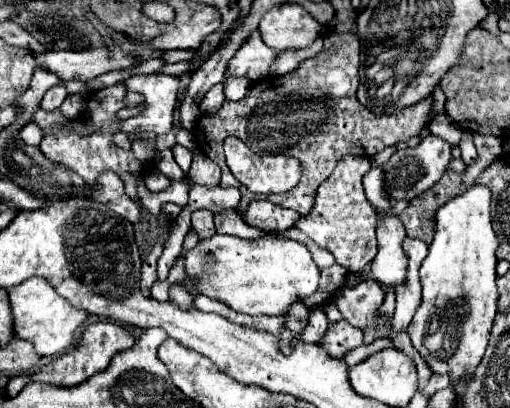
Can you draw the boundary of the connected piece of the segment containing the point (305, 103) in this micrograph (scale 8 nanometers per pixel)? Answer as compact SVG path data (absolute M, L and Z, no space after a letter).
M327 31L323 35L323 51L317 57L305 59L295 71L287 75L267 75L265 79L253 83L253 87L241 101L225 99L223 107L217 113L199 117L193 129L195 141L199 149L221 167L221 187L237 187L241 191L241 201L235 207L241 217L247 211L247 203L251 199L257 199L257 195L243 189L243 185L231 175L229 167L225 165L223 139L229 135L241 139L255 153L285 153L297 157L305 165L307 175L303 175L301 183L287 193L271 195L269 201L307 215L313 207L319 183L329 177L341 157L373 157L389 145L409 141L413 135L419 135L423 127L427 127L433 105L431 97L409 105L407 109L397 109L391 115L375 115L357 101L357 71L359 37L355 33Z

